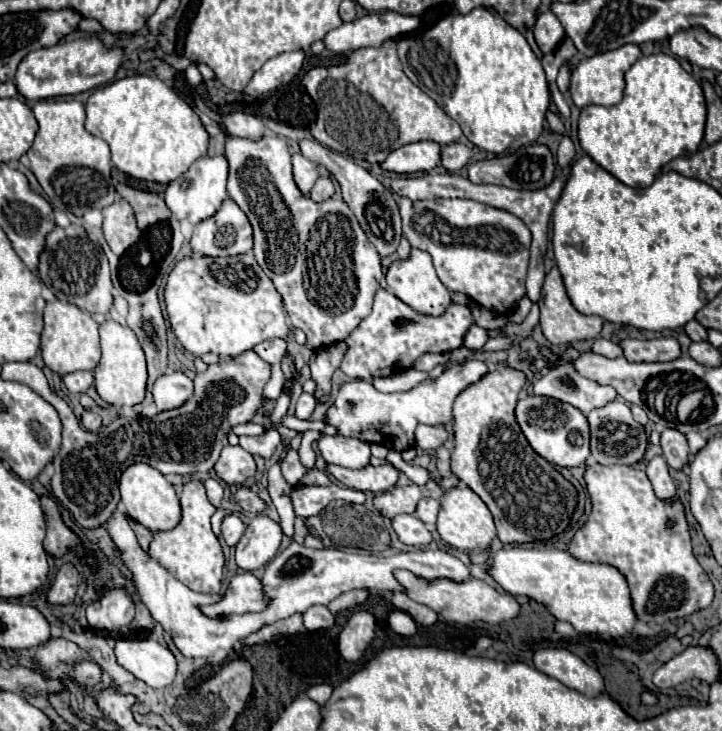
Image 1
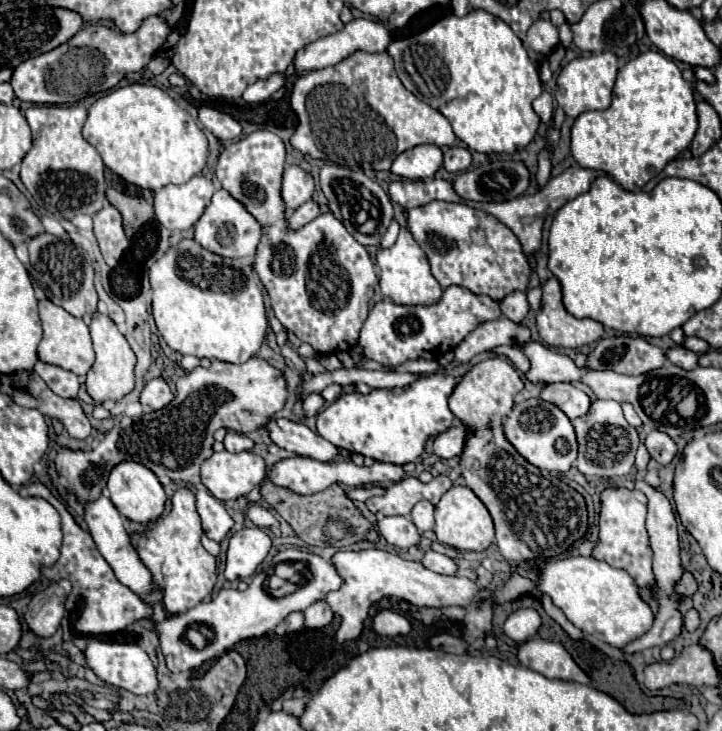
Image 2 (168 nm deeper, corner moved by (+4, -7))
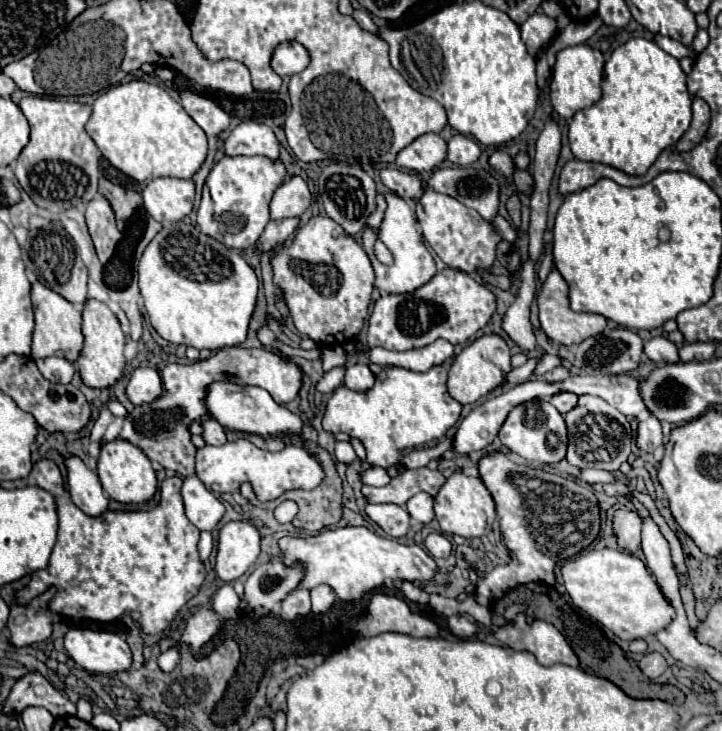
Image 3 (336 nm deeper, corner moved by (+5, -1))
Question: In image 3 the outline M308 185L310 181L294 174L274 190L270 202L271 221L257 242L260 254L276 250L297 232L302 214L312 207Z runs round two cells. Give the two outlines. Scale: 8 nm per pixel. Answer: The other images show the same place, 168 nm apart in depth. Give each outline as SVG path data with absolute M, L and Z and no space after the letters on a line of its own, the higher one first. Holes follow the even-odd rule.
M294 174L285 178L284 182L274 190L270 202L271 220L286 219L288 217L301 217L306 210L311 209L312 205L310 205L310 201L312 201L312 195L310 195L308 185L311 185L310 181L305 181L300 175Z
M288 217L269 221L257 242L259 253L272 252L285 244L297 232L300 219L301 217Z

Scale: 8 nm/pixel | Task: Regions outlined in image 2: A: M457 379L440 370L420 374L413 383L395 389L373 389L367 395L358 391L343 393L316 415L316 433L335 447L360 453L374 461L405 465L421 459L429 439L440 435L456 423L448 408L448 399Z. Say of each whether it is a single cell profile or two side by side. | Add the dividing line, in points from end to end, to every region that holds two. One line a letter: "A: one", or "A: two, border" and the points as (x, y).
A: one

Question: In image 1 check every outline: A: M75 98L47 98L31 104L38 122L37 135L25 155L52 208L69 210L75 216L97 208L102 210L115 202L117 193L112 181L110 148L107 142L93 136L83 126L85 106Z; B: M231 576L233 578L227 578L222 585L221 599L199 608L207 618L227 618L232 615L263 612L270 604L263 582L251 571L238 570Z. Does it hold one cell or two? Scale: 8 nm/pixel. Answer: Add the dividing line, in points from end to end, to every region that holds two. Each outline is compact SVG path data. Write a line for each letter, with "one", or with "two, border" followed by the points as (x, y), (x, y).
A: one
B: one

